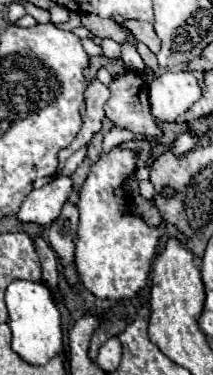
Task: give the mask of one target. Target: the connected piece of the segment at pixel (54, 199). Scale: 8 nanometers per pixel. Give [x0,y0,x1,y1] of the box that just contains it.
[16,177,72,227]

